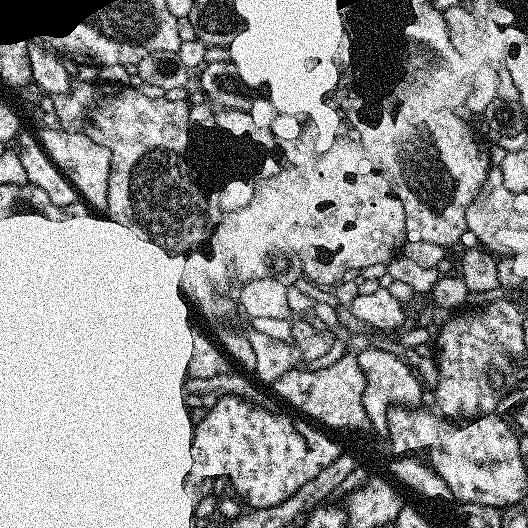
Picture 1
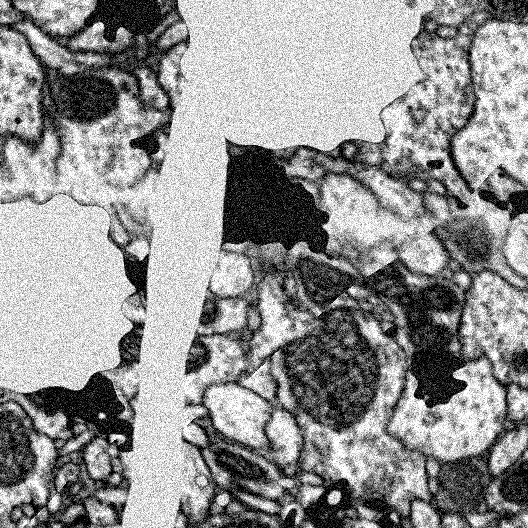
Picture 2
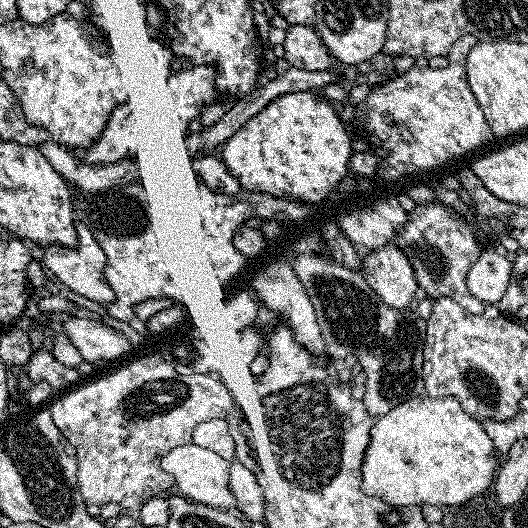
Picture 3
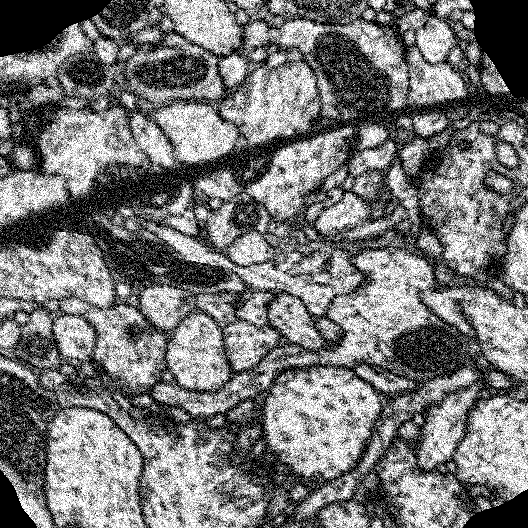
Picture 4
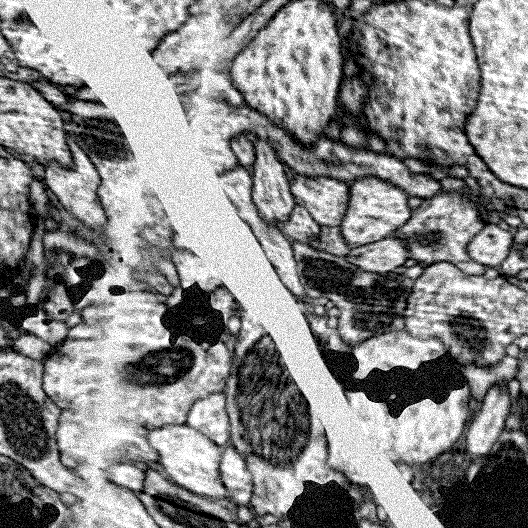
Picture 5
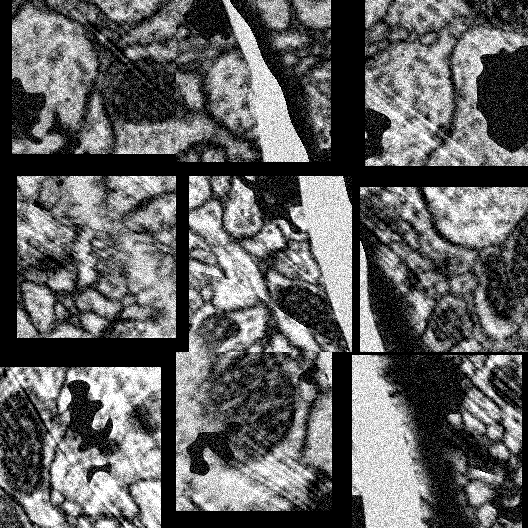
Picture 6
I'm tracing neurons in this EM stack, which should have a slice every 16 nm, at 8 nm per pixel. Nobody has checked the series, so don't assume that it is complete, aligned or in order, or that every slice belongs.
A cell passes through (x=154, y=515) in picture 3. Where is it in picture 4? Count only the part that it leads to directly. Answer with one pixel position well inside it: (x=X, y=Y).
(x=233, y=69)

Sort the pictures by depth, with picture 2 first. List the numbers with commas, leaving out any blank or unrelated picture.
2, 1, 3, 5, 4, 6

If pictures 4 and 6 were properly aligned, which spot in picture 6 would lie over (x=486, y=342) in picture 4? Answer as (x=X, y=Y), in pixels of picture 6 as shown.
(x=88, y=81)

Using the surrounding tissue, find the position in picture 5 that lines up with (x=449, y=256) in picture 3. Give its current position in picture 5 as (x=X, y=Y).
(x=449, y=232)

